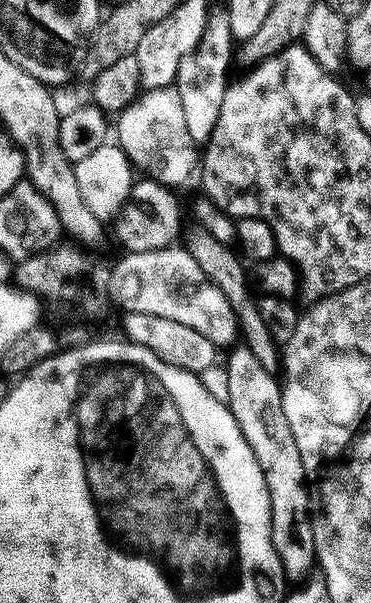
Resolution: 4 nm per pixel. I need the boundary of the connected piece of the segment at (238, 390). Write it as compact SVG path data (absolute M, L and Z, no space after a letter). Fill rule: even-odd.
M248 348L228 353L225 367L229 381L229 400L226 404L264 470L272 508L272 544L281 562L285 561L285 556L301 556L301 572L289 572L286 579L304 579L316 561L314 527L307 518L309 496L303 482L307 471L301 462L289 421L283 413L282 396L272 371L263 368ZM281 520L285 520L285 524L281 524Z

